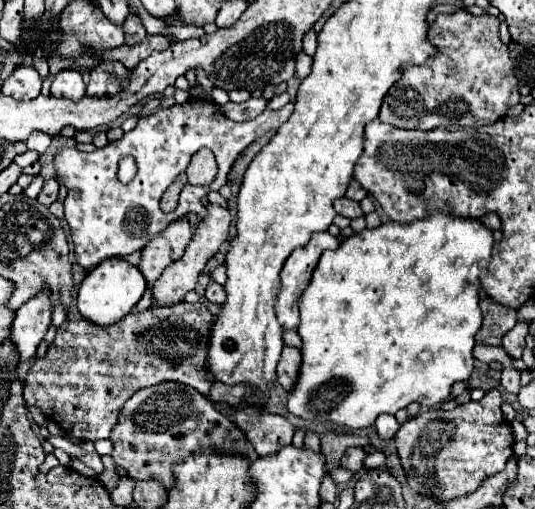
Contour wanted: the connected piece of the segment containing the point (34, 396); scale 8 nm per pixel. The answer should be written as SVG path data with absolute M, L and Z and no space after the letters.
M176 303L172 307L148 309L142 313L130 313L112 327L96 327L96 323L66 321L52 345L48 347L46 357L36 359L26 375L26 405L36 405L42 413L56 421L70 437L80 441L108 439L112 427L116 427L118 413L122 405L142 387L156 385L162 381L178 381L198 389L202 395L210 395L212 379L206 369L210 331L214 327L212 313L202 303Z

